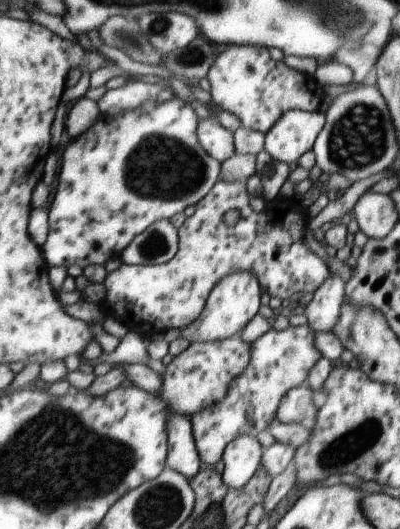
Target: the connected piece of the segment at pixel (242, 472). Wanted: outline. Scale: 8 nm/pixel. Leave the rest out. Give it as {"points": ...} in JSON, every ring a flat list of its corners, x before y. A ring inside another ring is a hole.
{"points":[[237,437,223,453,224,481,233,488,248,485,262,465,264,451,255,437]]}

